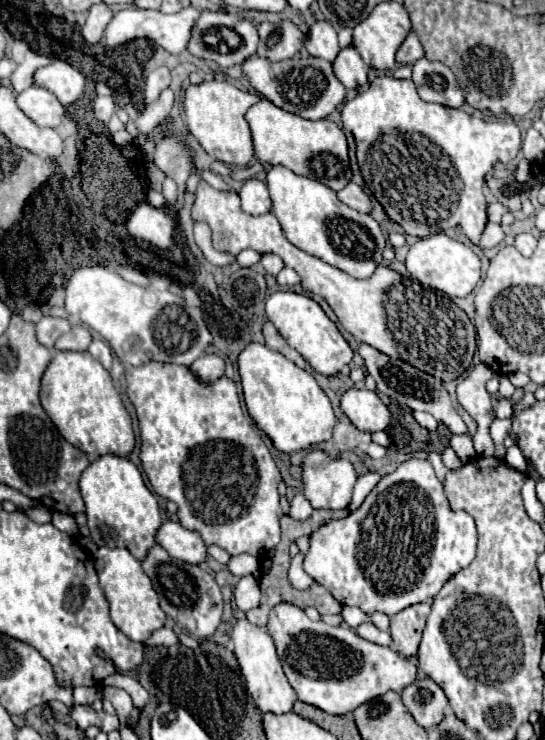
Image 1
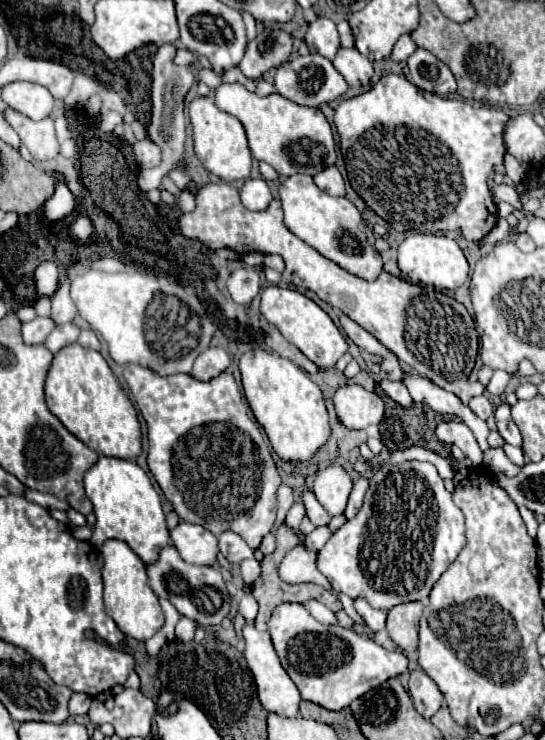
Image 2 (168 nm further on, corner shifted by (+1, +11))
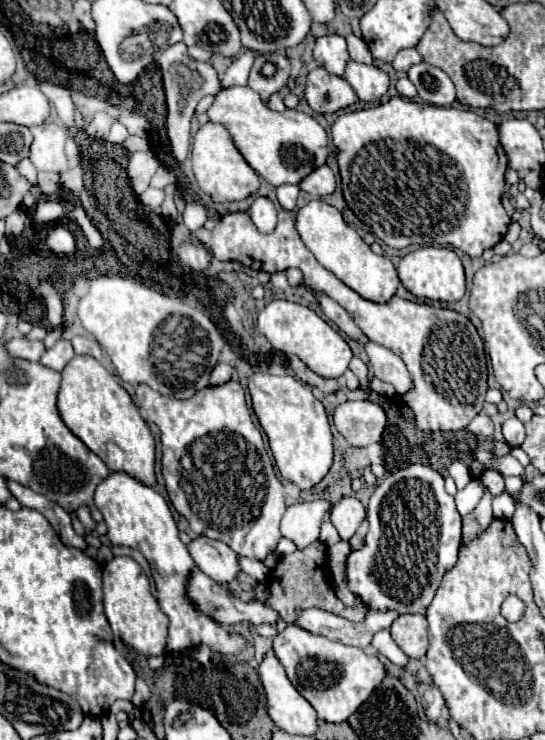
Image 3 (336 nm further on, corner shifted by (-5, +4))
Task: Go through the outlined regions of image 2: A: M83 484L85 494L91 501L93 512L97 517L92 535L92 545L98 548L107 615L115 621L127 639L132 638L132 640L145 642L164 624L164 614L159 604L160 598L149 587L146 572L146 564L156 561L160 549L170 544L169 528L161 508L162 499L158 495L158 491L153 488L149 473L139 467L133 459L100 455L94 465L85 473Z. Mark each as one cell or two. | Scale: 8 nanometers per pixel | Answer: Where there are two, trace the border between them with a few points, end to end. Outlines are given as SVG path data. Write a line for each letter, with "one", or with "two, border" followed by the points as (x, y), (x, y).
A: two, border (99, 548), (106, 540), (118, 538), (145, 564)

